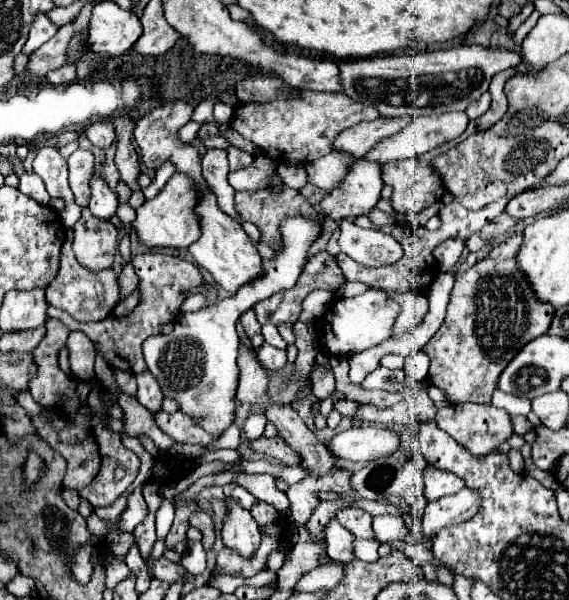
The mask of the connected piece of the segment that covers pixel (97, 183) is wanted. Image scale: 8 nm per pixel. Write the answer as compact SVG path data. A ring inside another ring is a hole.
M94 173L90 177L90 191L92 191L92 195L90 195L88 207L90 207L92 215L96 215L100 219L112 219L116 215L118 203L116 203L116 193L108 187L104 175Z

